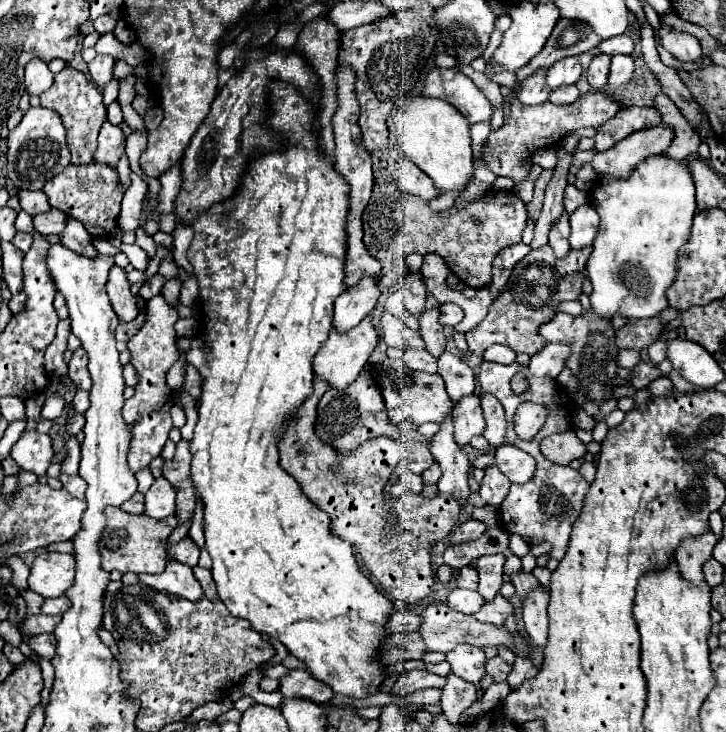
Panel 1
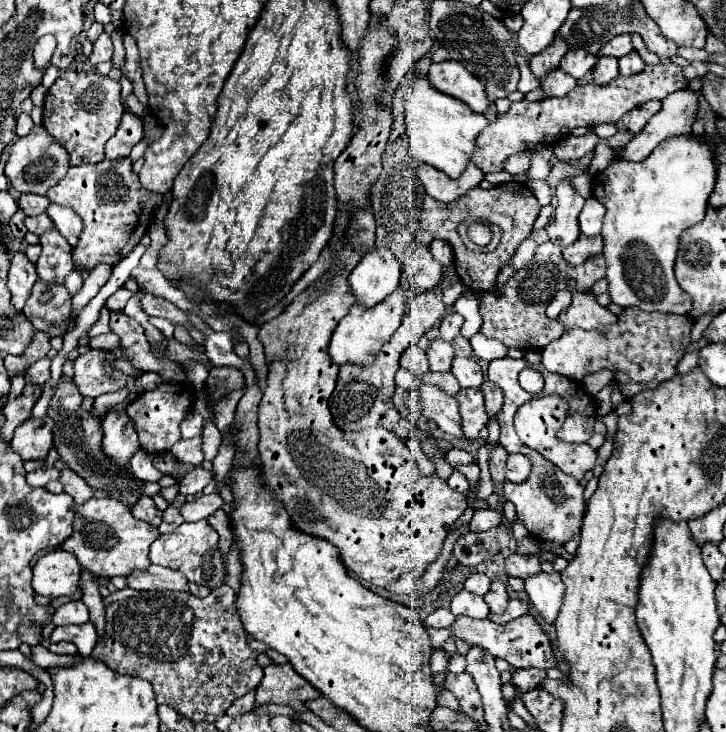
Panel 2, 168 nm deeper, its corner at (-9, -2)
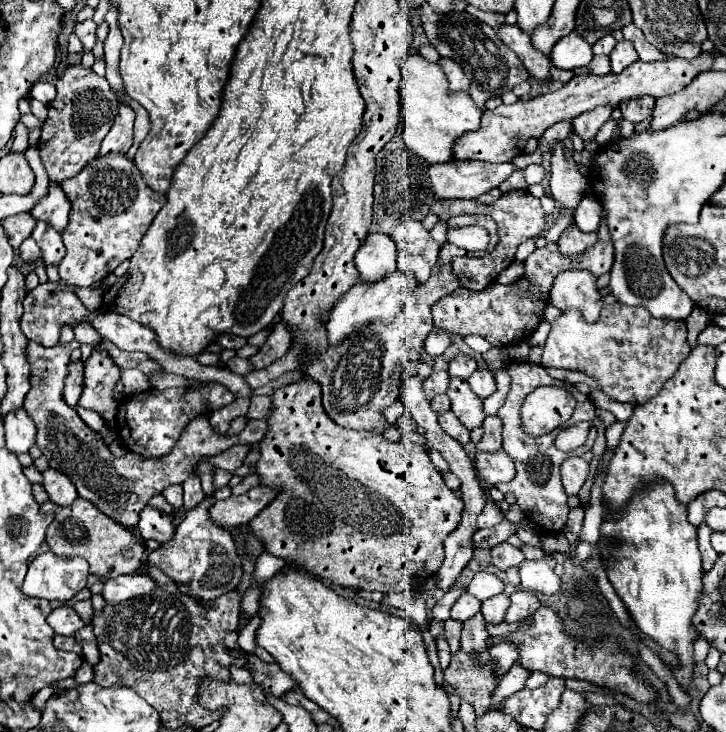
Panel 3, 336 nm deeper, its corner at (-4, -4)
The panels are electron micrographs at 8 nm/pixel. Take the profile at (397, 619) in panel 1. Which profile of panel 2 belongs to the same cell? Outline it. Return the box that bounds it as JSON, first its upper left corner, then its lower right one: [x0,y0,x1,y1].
[425,608,453,628]

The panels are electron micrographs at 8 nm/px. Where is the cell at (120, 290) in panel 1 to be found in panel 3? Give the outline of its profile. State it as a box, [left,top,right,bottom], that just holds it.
[80,348,122,424]

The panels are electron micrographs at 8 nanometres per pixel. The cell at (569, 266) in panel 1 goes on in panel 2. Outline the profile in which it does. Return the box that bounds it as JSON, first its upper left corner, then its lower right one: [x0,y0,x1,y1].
[563,236,603,266]

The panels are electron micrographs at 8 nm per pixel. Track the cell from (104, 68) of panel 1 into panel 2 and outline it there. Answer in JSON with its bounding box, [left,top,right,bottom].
[89,32,113,64]

